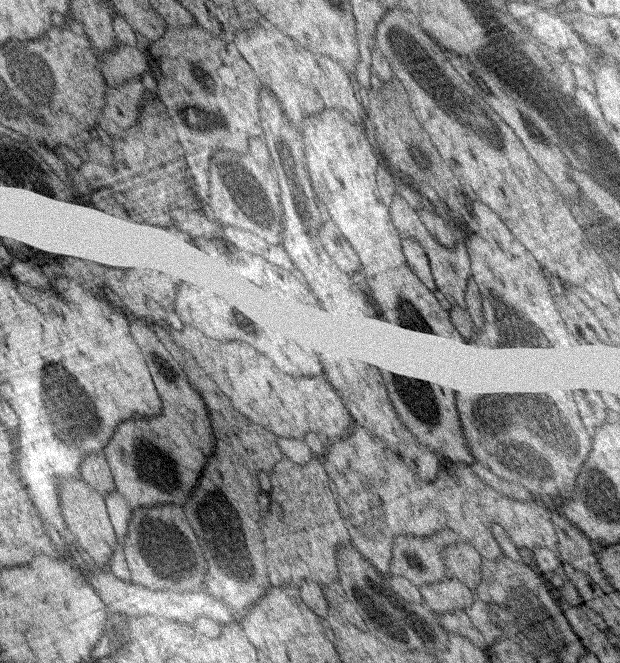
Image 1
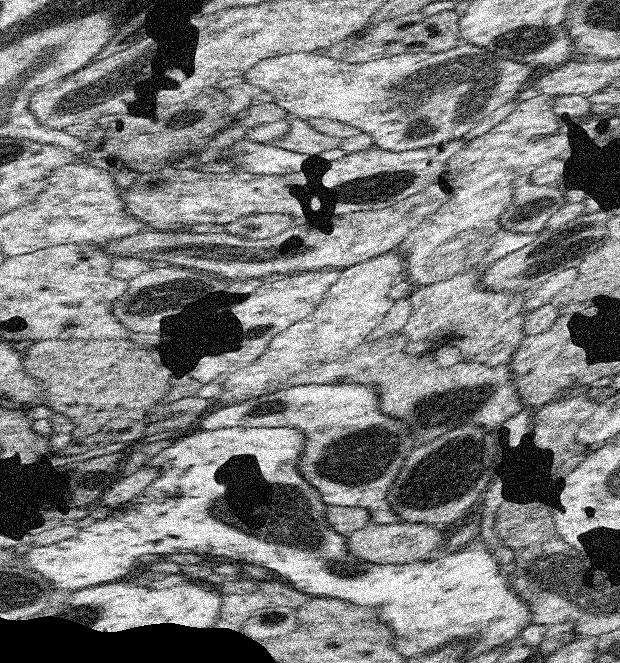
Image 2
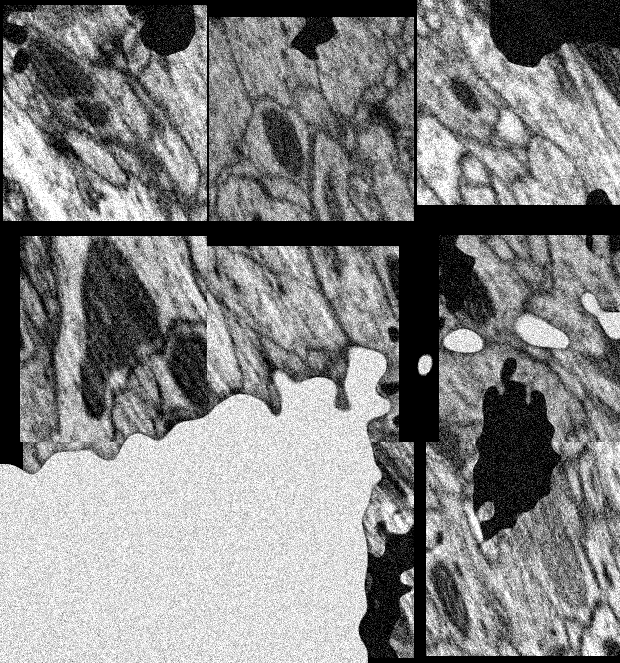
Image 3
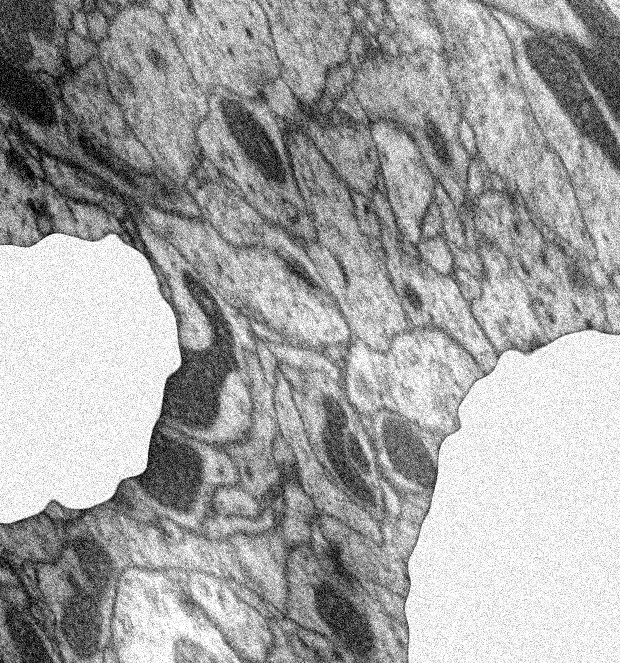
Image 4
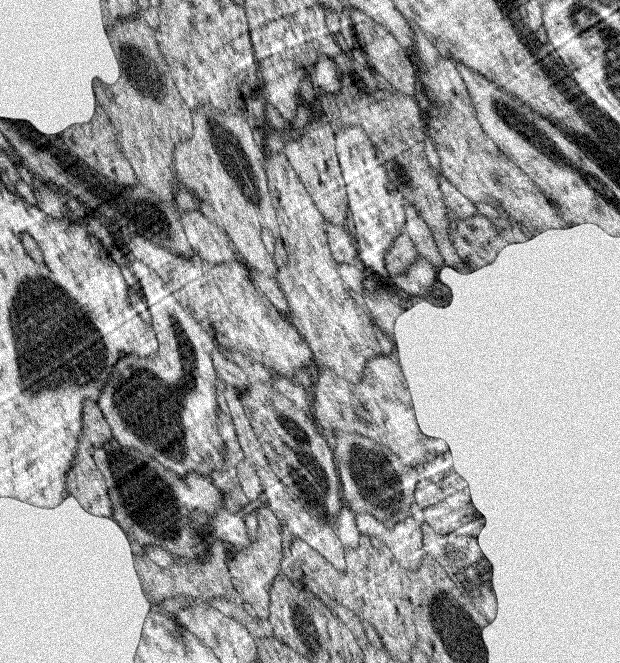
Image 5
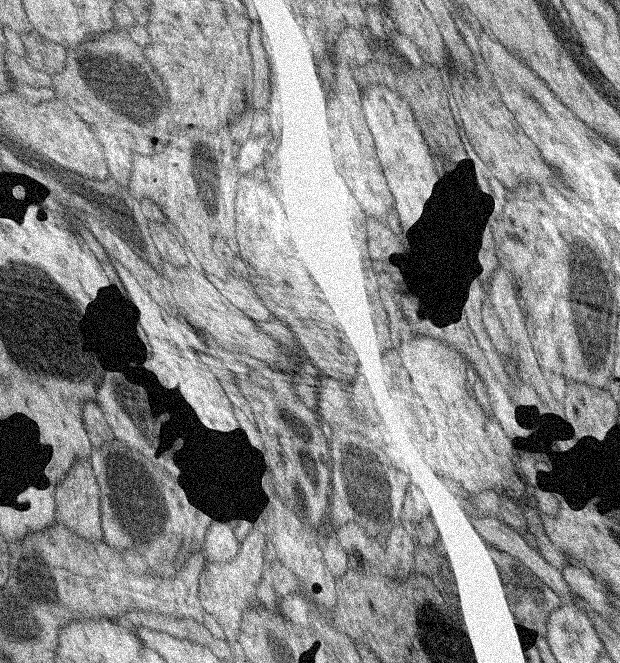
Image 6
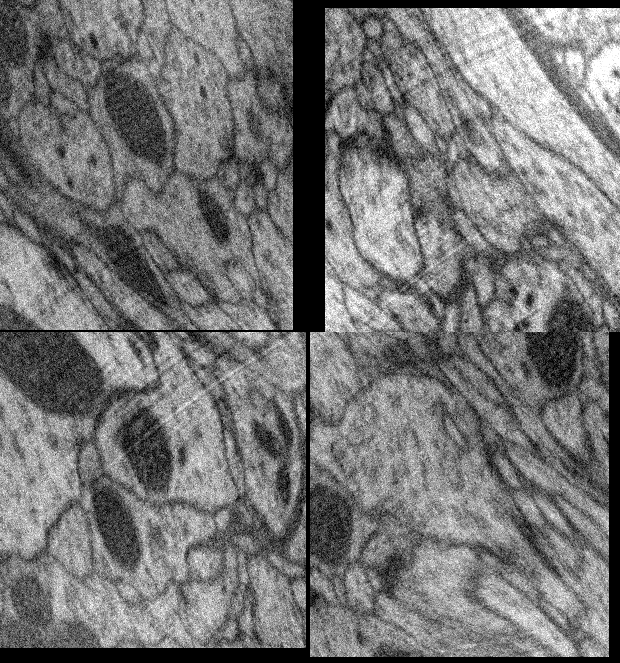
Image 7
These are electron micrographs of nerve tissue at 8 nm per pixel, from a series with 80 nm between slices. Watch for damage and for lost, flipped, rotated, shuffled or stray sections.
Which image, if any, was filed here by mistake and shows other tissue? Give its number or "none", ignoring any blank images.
none

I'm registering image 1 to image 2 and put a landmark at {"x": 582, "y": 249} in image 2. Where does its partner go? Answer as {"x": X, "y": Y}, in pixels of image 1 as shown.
{"x": 377, "y": 619}

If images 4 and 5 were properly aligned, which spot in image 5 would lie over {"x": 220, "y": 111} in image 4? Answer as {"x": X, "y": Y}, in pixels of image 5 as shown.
{"x": 207, "y": 134}

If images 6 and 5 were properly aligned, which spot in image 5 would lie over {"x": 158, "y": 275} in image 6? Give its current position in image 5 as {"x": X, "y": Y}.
{"x": 188, "y": 270}

